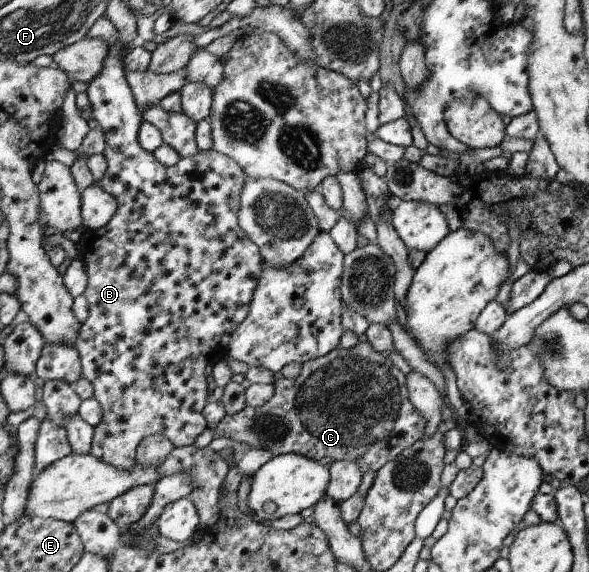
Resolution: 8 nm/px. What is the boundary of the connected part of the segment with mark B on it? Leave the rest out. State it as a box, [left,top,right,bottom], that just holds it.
[74,38,264,471]

